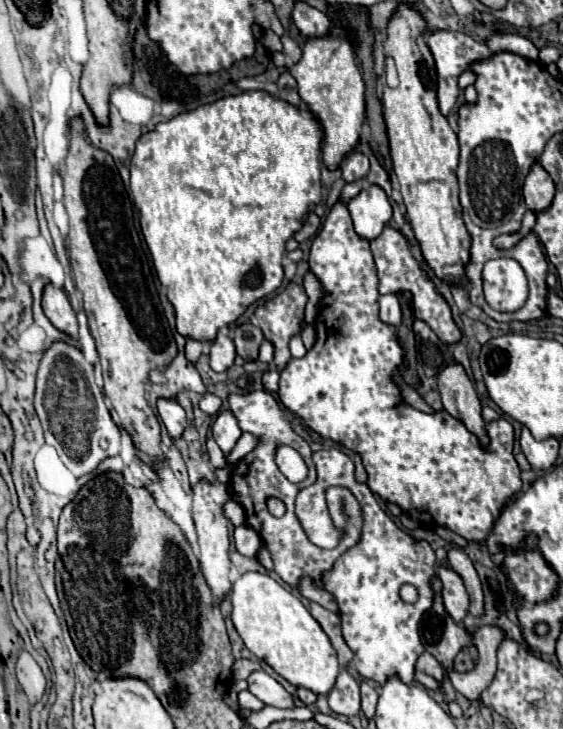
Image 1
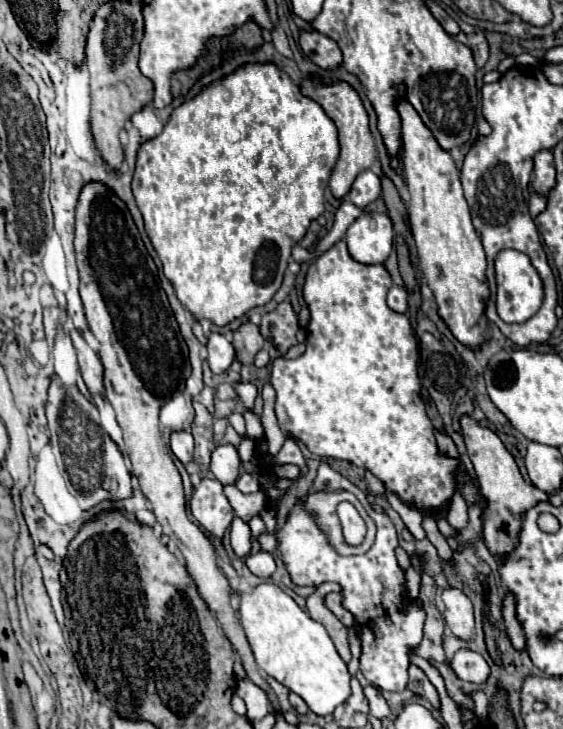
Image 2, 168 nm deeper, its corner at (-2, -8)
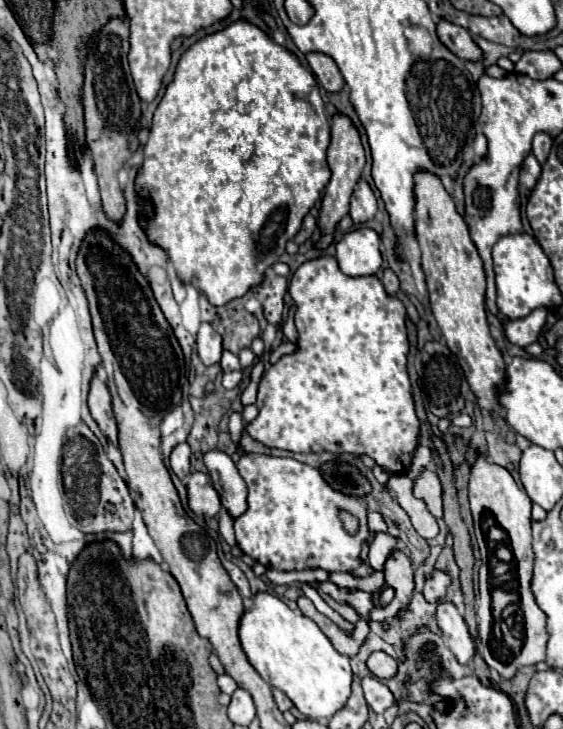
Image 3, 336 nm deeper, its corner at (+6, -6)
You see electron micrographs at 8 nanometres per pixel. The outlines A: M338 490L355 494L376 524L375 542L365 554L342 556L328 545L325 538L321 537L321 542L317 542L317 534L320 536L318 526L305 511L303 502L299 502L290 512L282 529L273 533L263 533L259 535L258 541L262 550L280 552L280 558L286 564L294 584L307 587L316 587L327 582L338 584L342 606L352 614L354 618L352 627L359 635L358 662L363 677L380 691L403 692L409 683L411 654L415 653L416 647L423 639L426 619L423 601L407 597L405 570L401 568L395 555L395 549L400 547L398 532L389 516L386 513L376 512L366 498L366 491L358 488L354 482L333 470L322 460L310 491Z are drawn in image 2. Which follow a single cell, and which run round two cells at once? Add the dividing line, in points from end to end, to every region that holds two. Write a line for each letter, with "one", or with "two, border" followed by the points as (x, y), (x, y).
A: one

